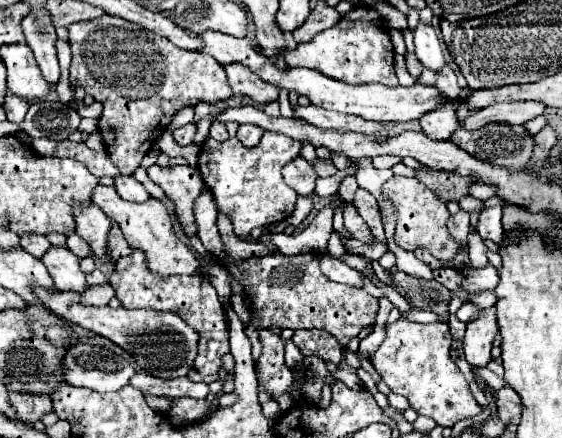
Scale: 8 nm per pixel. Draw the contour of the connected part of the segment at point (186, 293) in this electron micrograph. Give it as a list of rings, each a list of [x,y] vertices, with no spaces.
[[[134,250],[130,256],[120,258],[115,264],[115,272],[109,279],[112,288],[116,290],[116,298],[122,302],[124,308],[152,308],[152,310],[168,310],[182,316],[182,320],[192,326],[200,340],[198,340],[198,356],[194,366],[188,372],[192,382],[214,382],[216,370],[222,366],[222,356],[230,350],[228,348],[228,322],[224,314],[224,306],[210,284],[208,276],[204,274],[190,274],[190,276],[156,276],[150,272],[146,256],[142,250]]]

